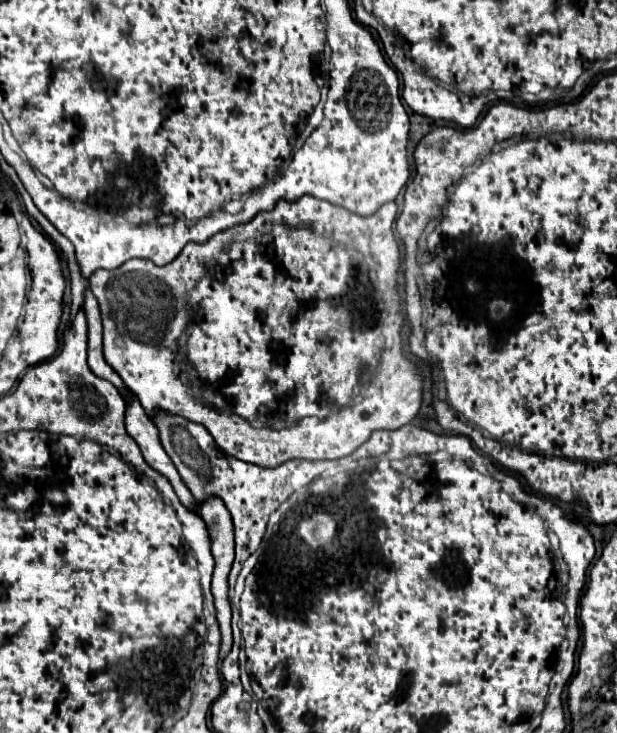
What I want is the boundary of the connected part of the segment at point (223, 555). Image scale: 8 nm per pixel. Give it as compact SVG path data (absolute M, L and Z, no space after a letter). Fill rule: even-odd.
M212 496L206 498L204 502L198 502L196 512L204 518L206 526L208 526L208 534L210 534L210 542L212 542L212 556L214 556L214 574L212 574L212 594L214 594L214 606L216 606L216 618L220 624L220 632L222 632L222 642L220 642L220 660L224 660L232 648L232 630L230 630L230 604L228 604L228 574L230 574L230 566L232 566L232 558L234 558L234 526L232 526L232 516L228 514L228 508L224 506L224 502L220 502L220 498Z

